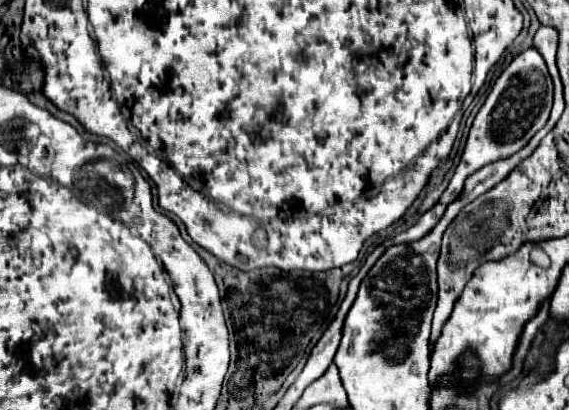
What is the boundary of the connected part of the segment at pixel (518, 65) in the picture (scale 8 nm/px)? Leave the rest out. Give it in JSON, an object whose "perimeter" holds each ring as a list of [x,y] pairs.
{"perimeter":[[[531,47],[523,53],[519,53],[505,67],[505,71],[499,75],[499,79],[495,81],[491,93],[487,95],[485,105],[479,109],[479,113],[473,121],[473,127],[471,127],[469,137],[467,137],[465,151],[461,155],[461,161],[455,169],[455,175],[453,175],[449,187],[441,195],[441,199],[427,213],[423,213],[421,219],[411,229],[407,229],[405,233],[395,235],[385,245],[389,247],[389,245],[399,245],[399,243],[411,243],[411,241],[417,241],[417,239],[425,237],[437,225],[437,221],[445,213],[447,205],[453,199],[459,197],[465,179],[471,173],[475,173],[477,169],[481,169],[483,165],[495,163],[499,159],[507,159],[513,153],[517,153],[519,149],[523,149],[529,143],[529,139],[547,123],[551,107],[553,107],[553,81],[551,81],[551,75],[547,71],[545,59],[541,57],[541,53],[535,47]]]}

